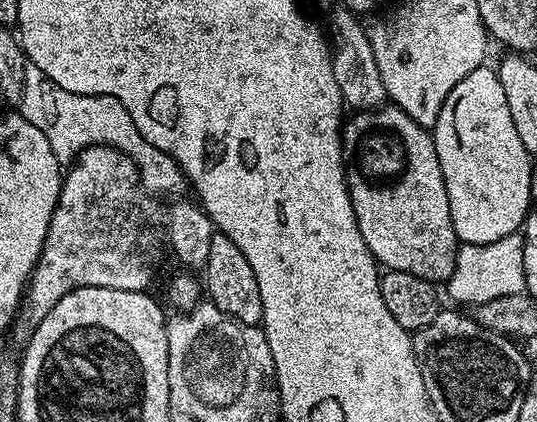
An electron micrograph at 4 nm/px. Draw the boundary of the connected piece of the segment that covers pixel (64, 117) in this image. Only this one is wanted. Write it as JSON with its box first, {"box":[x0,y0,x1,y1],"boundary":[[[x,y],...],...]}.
{"box":[42,95,190,198],"boundary":[[[75,95],[65,96],[65,98],[57,98],[57,100],[65,100],[65,104],[59,102],[57,107],[57,118],[59,120],[42,120],[43,124],[51,126],[45,128],[45,136],[49,140],[49,144],[53,149],[53,154],[61,164],[72,163],[84,149],[90,145],[109,145],[111,148],[123,152],[131,158],[139,171],[140,189],[146,193],[161,192],[171,195],[171,198],[184,197],[186,191],[190,191],[190,181],[184,175],[182,168],[171,155],[165,154],[163,150],[157,149],[151,142],[145,140],[137,124],[133,122],[132,116],[129,114],[125,106],[117,98],[112,95]]]}

